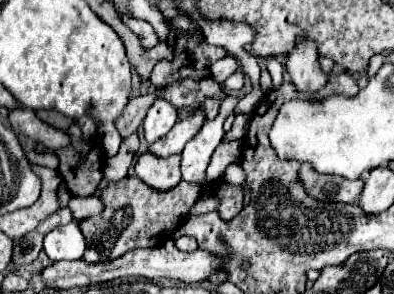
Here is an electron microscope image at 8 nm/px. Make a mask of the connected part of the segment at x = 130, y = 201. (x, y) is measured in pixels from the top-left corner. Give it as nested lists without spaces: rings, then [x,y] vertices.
[[[127,175],[121,183],[109,183],[101,191],[99,199],[103,201],[103,211],[79,223],[79,229],[87,241],[87,249],[81,259],[87,263],[107,263],[137,247],[157,247],[171,235],[173,229],[179,227],[181,219],[195,205],[199,199],[199,187],[181,181],[171,191],[157,191],[141,179]]]

